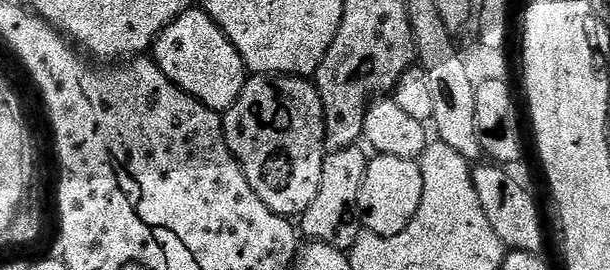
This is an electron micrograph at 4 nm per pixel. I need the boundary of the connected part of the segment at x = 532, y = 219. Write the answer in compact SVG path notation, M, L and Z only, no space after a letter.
M479 163L472 168L473 187L477 187L477 199L485 211L485 219L497 231L508 250L521 249L526 253L539 253L543 245L543 221L531 193L504 166L498 163Z

